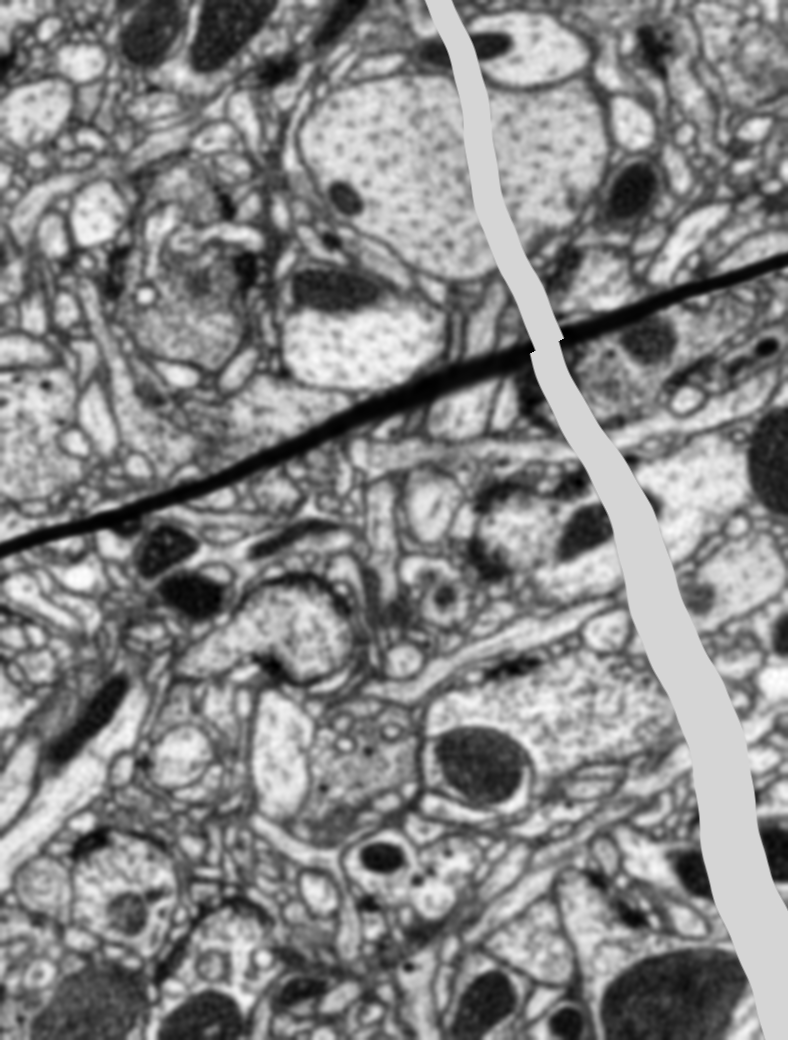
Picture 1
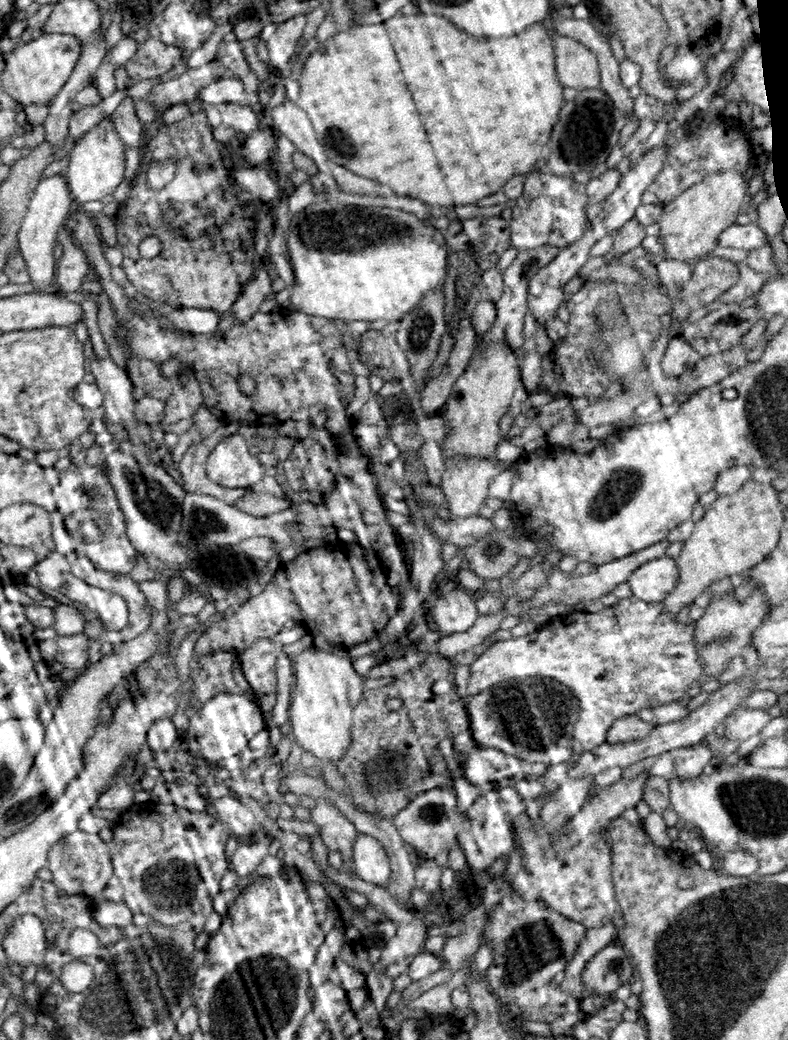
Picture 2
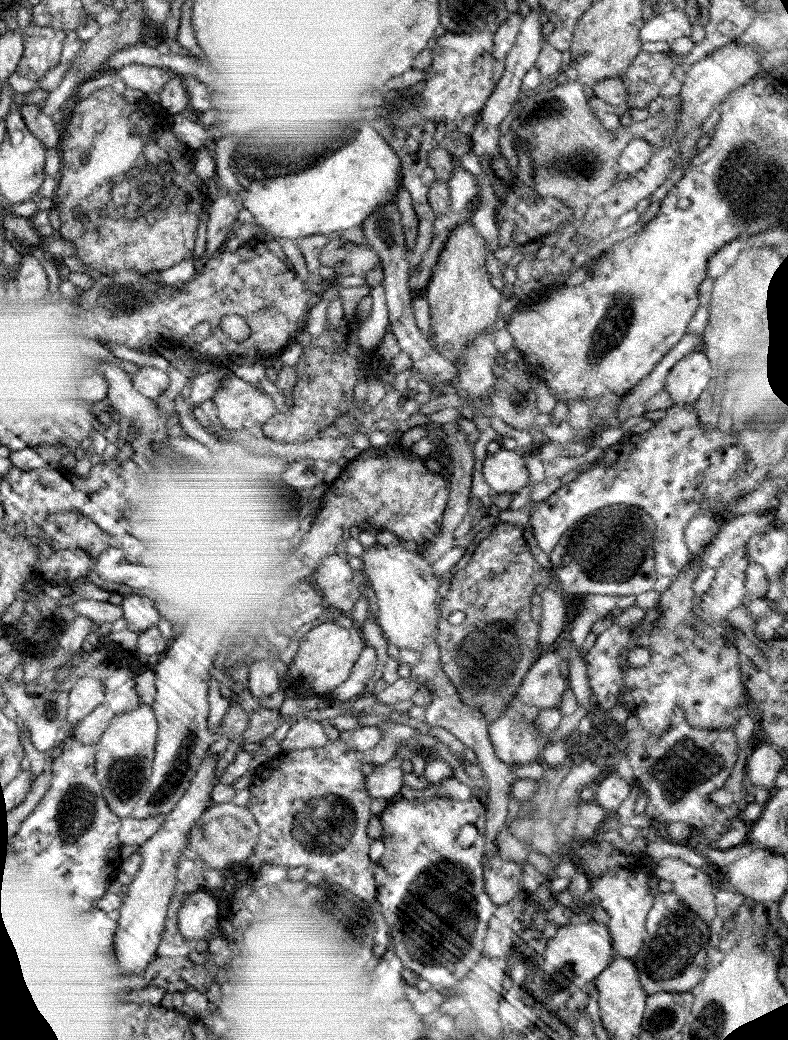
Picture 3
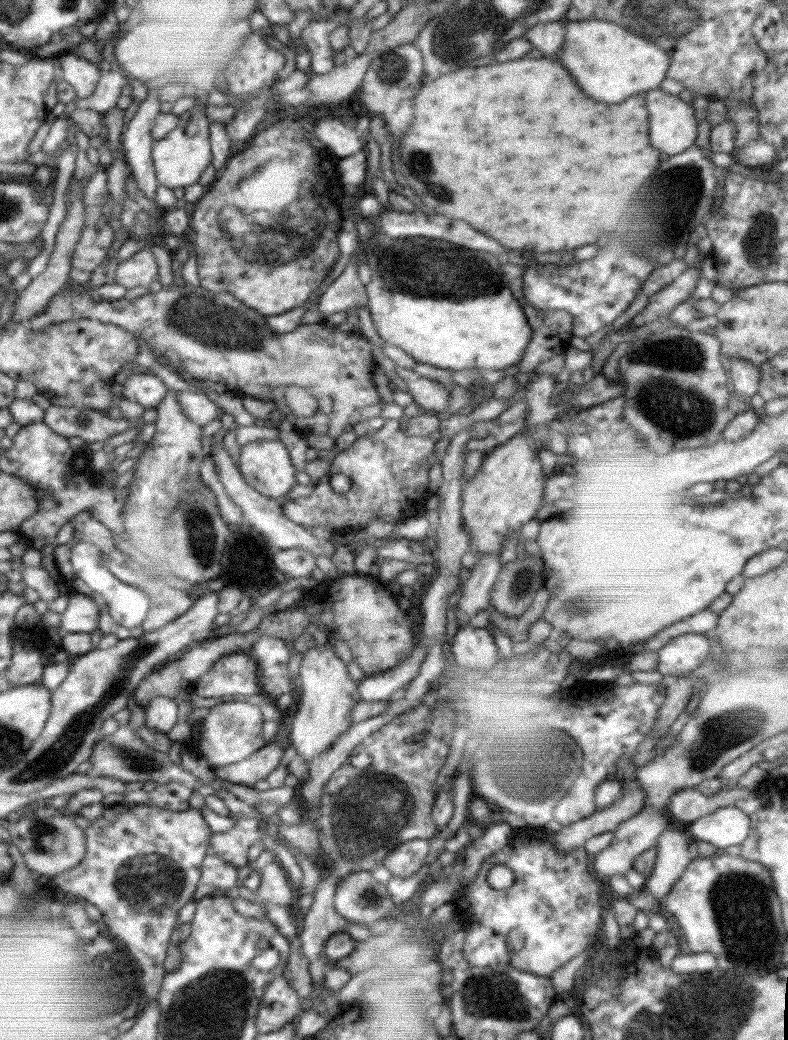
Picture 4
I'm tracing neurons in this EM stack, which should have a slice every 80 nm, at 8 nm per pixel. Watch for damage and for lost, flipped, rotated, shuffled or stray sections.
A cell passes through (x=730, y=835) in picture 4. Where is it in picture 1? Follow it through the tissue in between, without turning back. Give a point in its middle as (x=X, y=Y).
(x=762, y=759)

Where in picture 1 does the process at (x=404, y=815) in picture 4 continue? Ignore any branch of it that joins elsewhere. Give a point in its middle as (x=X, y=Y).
(x=342, y=783)

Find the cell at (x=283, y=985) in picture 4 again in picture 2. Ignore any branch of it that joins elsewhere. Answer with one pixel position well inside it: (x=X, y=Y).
(x=329, y=1002)

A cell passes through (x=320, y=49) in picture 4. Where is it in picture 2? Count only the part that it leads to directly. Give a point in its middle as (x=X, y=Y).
(x=232, y=55)

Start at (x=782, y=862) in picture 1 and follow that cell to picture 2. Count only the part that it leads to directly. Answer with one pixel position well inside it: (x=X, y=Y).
(x=763, y=811)

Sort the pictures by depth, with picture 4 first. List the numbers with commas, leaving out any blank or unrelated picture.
4, 3, 2, 1

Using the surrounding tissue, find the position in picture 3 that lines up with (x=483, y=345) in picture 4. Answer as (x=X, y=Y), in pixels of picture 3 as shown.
(x=374, y=191)

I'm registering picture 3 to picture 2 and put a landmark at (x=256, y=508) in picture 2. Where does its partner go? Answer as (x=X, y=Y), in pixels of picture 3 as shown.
(x=282, y=442)

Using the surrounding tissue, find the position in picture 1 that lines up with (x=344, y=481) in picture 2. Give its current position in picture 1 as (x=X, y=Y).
(x=313, y=508)

